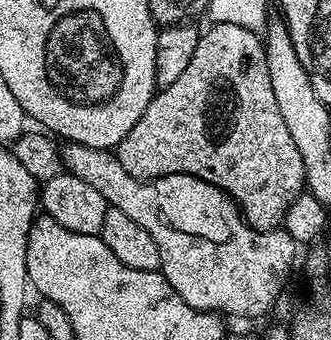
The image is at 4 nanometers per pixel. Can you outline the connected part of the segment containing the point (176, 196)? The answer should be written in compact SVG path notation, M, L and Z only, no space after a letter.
M77 142L67 143L67 145L63 147L62 166L67 173L78 176L78 180L86 180L86 184L94 184L94 189L96 189L97 192L102 192L102 196L108 201L108 205L111 209L126 212L126 216L130 216L130 220L134 220L134 224L142 224L142 228L146 228L146 232L150 232L150 236L154 236L154 240L160 249L160 261L162 263L164 279L172 285L174 292L178 292L178 296L182 296L182 300L186 300L186 304L190 304L190 308L221 316L233 314L236 318L260 318L275 304L276 297L283 292L284 281L291 276L292 265L296 262L298 244L283 228L255 230L255 228L248 223L247 219L244 218L239 206L237 206L223 190L220 190L214 184L210 184L206 180L195 178L189 174L167 174L166 177L155 180L135 178L134 176L130 176L130 172L126 172L126 168L122 168L122 164L116 159L116 155L112 150L86 148Z

